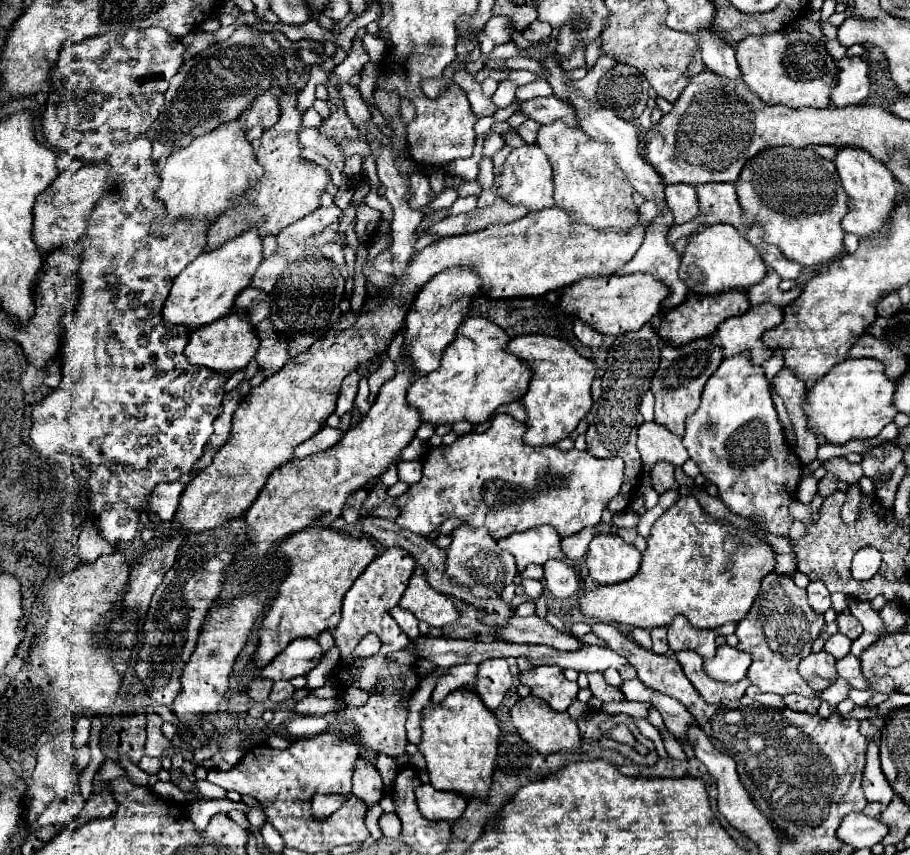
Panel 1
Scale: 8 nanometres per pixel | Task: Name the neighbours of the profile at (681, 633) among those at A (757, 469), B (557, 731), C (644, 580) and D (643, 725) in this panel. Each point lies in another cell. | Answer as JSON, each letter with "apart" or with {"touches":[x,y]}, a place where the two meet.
{"A":"apart","B":"apart","C":{"touches":[689,622]},"D":"apart"}

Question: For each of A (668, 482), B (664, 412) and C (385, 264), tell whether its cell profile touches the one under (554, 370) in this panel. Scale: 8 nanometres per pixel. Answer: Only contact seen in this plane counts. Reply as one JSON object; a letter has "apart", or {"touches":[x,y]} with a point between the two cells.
{"A":"apart","B":"apart","C":"apart"}

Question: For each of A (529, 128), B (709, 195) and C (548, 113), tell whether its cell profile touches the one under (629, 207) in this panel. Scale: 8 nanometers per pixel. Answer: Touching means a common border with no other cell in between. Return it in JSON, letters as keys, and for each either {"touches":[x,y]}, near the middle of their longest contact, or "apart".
{"A":{"touches":[536,133]},"B":"apart","C":{"touches":[562,120]}}

